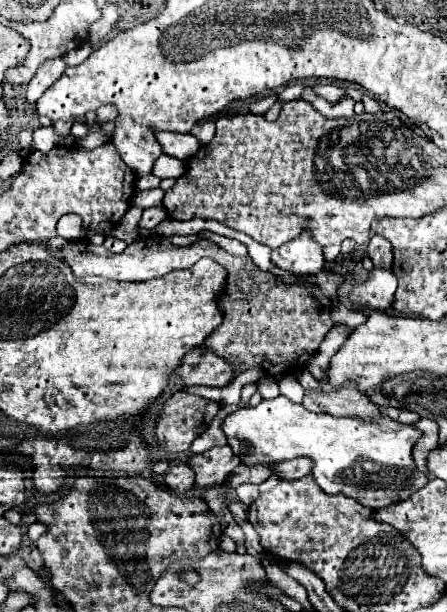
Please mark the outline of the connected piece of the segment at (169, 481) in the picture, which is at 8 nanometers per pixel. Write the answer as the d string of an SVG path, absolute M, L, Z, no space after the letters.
M176 464L166 474L166 486L176 494L188 492L192 484L194 484L194 472L190 470L188 464Z

